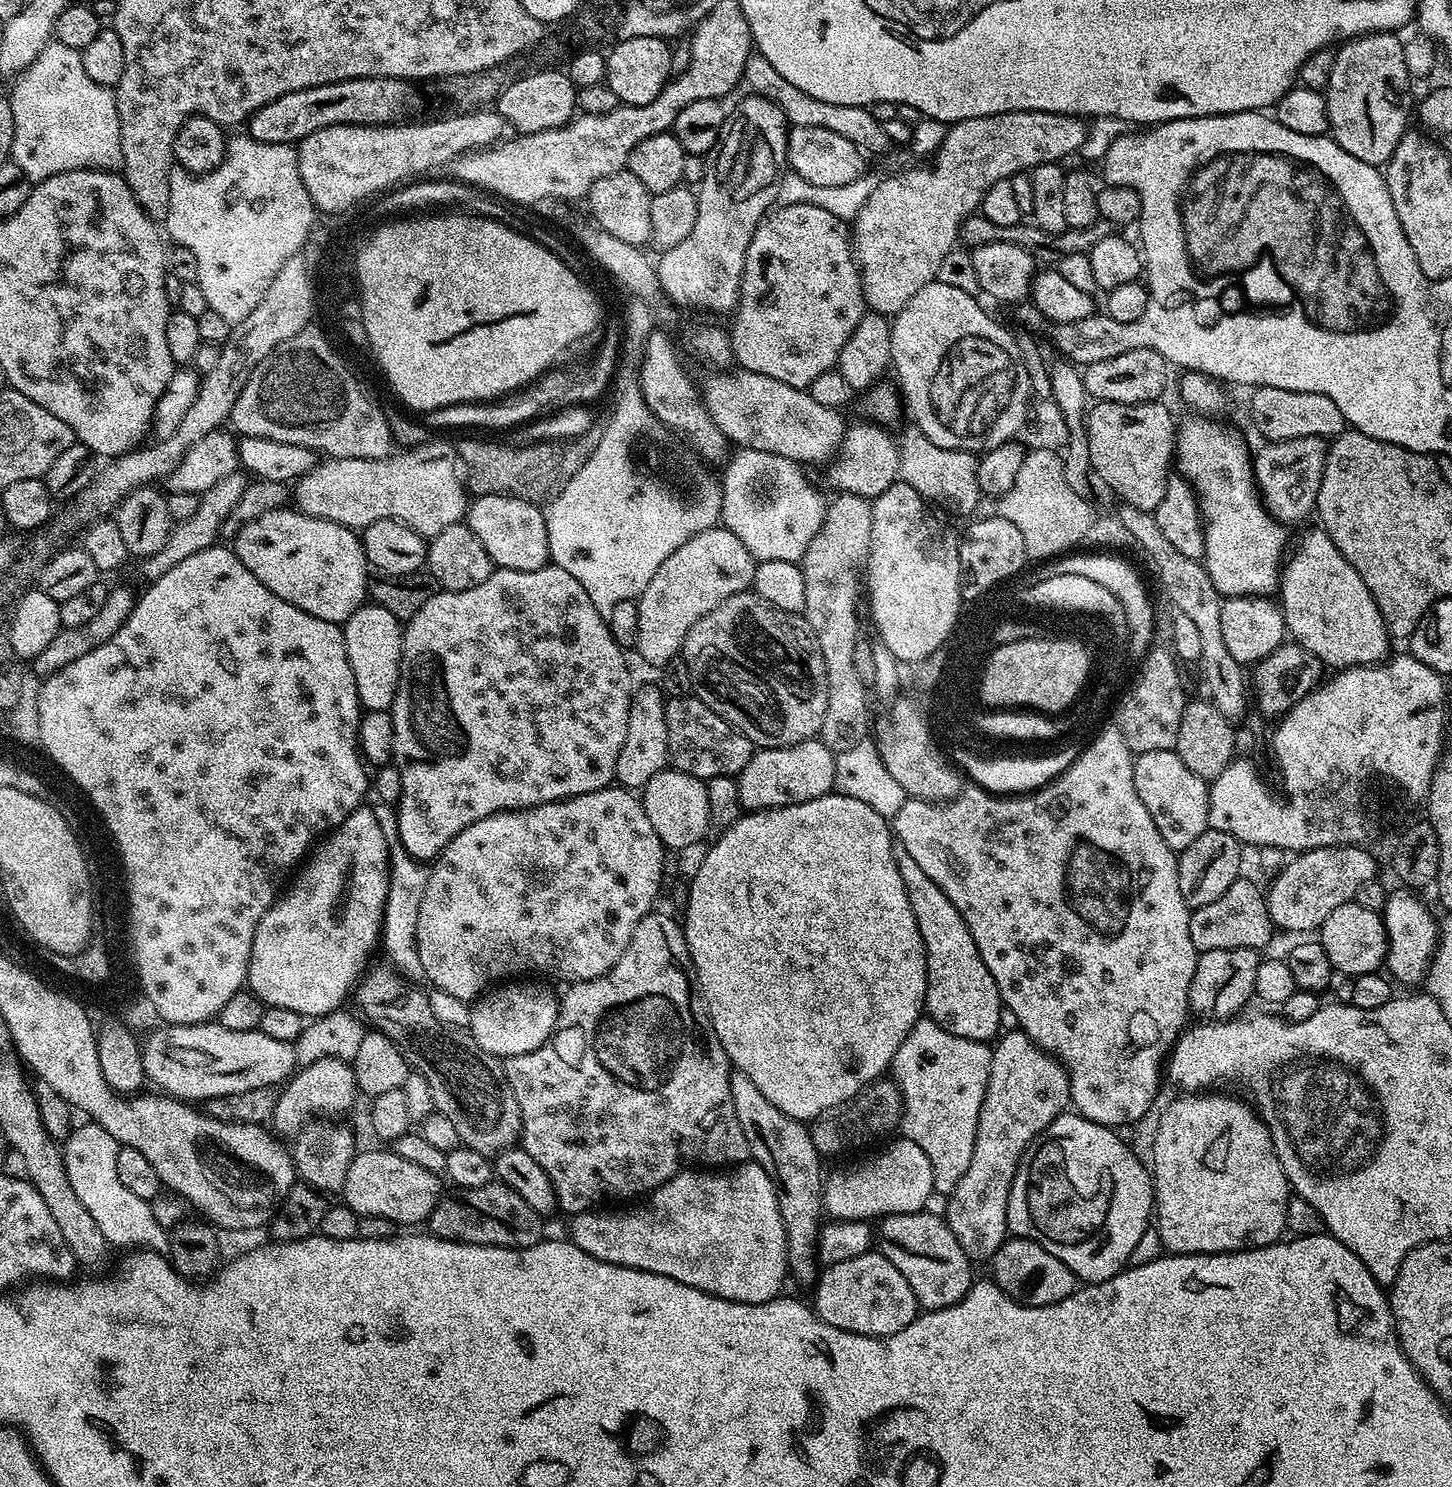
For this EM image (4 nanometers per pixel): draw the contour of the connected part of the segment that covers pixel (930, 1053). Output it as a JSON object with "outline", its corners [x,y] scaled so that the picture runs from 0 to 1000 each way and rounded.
{"outline":[[[634,685],[627,695],[624,695],[624,701],[618,703],[618,709],[616,709],[613,724],[617,727],[620,738],[623,739],[619,761],[631,768],[640,779],[643,798],[645,802],[654,803],[671,779],[671,765],[674,763],[674,752],[682,725],[683,714],[683,705],[678,700],[660,698],[660,695],[649,693],[649,690],[646,690],[641,685]]]}

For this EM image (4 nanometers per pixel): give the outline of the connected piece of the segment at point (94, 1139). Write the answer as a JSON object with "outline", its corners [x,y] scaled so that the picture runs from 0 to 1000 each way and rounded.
{"outline":[[[63,755],[52,758],[50,763],[46,765],[47,771],[44,772],[46,782],[46,792],[51,800],[54,808],[65,818],[65,822],[70,826],[71,832],[76,839],[101,839],[103,841],[115,843],[116,829],[106,820],[103,808],[93,805],[82,794],[81,773],[83,770],[70,759]]]}

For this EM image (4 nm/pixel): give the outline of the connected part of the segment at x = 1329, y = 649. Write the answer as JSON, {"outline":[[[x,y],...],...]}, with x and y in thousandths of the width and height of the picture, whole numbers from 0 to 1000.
{"outline":[[[906,354],[893,364],[893,369],[891,369],[891,366],[888,371],[888,376],[884,380],[882,385],[880,406],[884,412],[884,421],[886,427],[895,435],[907,441],[912,447],[917,451],[951,446],[957,440],[957,428],[955,418],[949,410],[949,405],[946,405],[946,402],[944,399],[941,391],[938,391],[935,383],[933,383],[933,381],[930,381],[930,378],[927,378],[927,375],[921,370],[921,367],[919,367],[919,364],[915,361],[915,358],[912,357],[911,354]]]}

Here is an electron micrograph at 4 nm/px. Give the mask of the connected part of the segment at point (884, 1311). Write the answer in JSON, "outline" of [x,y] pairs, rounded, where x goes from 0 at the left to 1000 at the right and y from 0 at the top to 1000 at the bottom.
{"outline":[[[598,841],[583,849],[570,851],[564,856],[561,868],[561,882],[566,886],[566,889],[572,889],[572,892],[577,892],[577,894],[588,897],[618,897],[618,894],[627,892],[627,889],[632,884],[632,878],[629,873],[629,868],[627,868],[627,862],[621,859],[616,849],[613,849],[603,841]]]}

